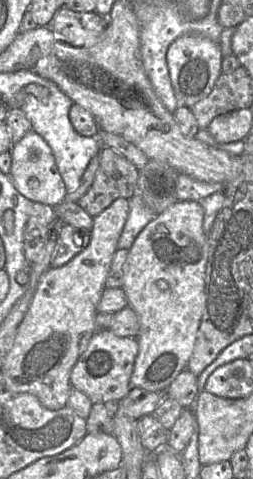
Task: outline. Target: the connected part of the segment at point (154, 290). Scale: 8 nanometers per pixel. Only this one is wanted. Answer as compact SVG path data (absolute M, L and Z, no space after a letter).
M177 200L169 207L167 207L164 211L157 214L145 226L145 228L136 237L131 248L128 250L127 258L123 265L122 289L124 290L128 300L127 307L131 307L135 311L140 324L140 329L136 336L139 346L139 351L135 359L133 372L130 378L130 383L132 388L141 388L151 392L166 392L168 387L180 374L180 372L186 369L187 363L193 351L194 343L197 336L197 331L200 325L204 308L205 270L208 257L208 249L207 249L207 235L205 234L202 226L203 217L204 217L204 211L198 201Z

